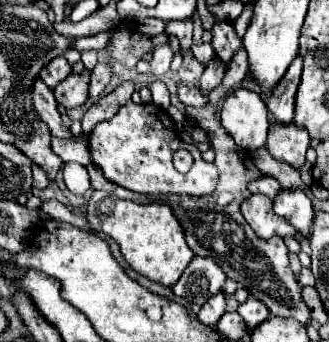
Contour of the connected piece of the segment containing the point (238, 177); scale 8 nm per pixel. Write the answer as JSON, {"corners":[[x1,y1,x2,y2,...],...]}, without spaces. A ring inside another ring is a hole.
{"corners":[[240,48,236,52,234,60,230,62,222,84,210,92,208,104,202,108,186,108,186,118,190,122,194,122,196,126,200,126,208,134,208,142,212,142,210,148,216,152,214,164,220,172,220,182,212,194,194,196,188,202,184,202,184,196,182,196,182,202,170,204,170,208,174,210,176,218,180,220,182,228,184,228,186,242,194,254,206,256,206,258,212,258,214,262,218,262,218,266,222,266,222,270,228,278,236,280,254,298,264,302,274,316,280,316,280,318,290,316,306,326,310,322,310,310,302,302,300,284,296,282,296,278,290,270,288,248,284,246,282,238,278,238,278,236,274,236,270,240,258,238,254,232,250,232,248,222,240,214,242,200,250,196,248,184,252,180,260,180,266,174,256,168,256,164,250,158,250,152,238,150,238,146,234,146,234,140,222,130,220,120,216,116,218,102,228,94,228,90,232,90,232,86,240,84,246,74,248,74,248,54,244,52,244,48]]}

